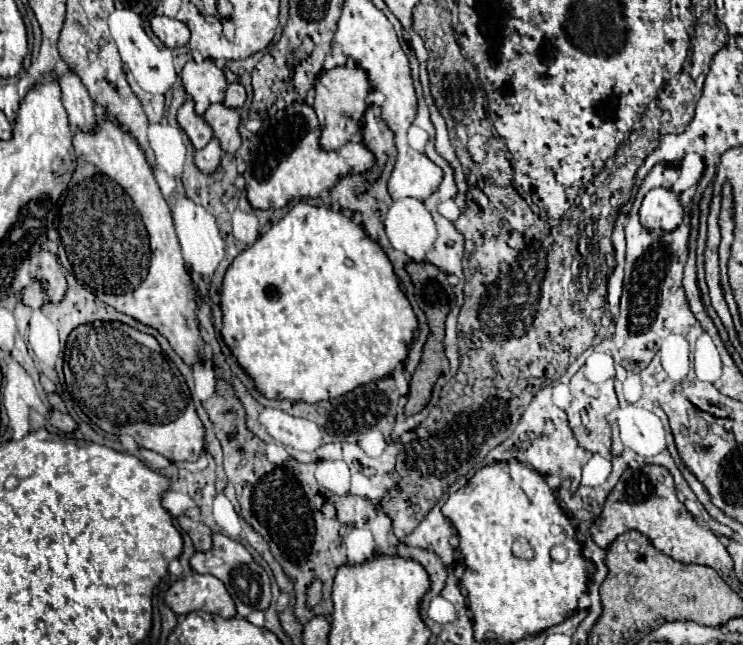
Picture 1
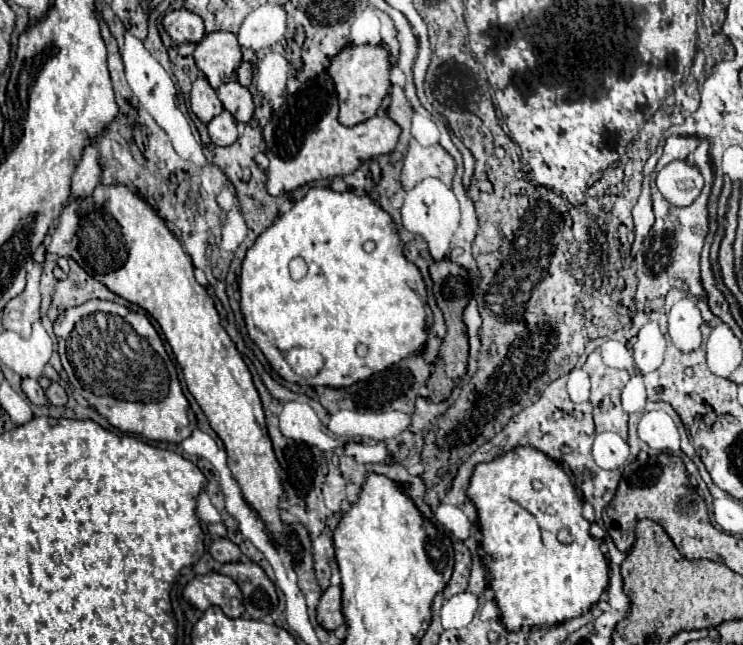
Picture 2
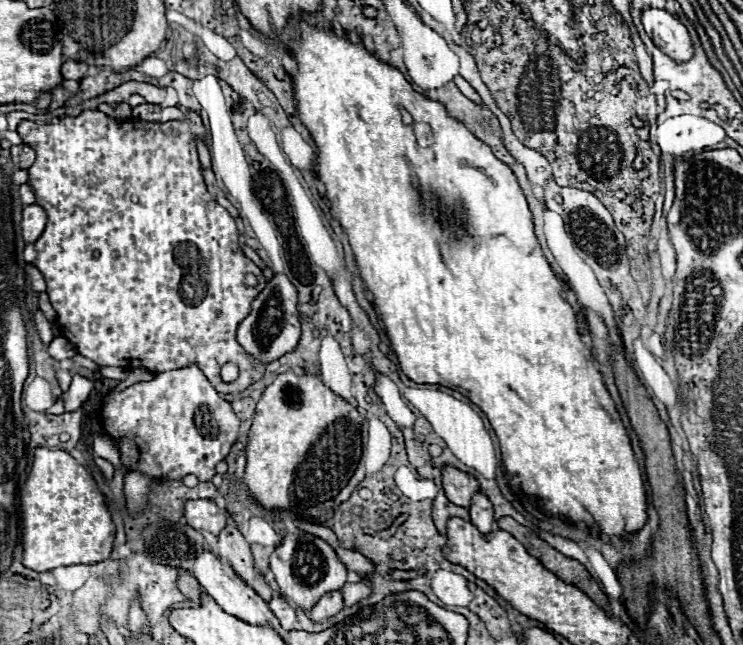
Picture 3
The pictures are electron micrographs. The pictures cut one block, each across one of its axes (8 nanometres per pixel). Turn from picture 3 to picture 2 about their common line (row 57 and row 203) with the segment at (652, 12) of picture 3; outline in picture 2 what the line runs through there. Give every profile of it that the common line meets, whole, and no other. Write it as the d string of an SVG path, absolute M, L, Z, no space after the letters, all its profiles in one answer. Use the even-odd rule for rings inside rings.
M682 160L666 164L656 176L656 186L670 204L684 208L698 198L704 178L696 166Z

